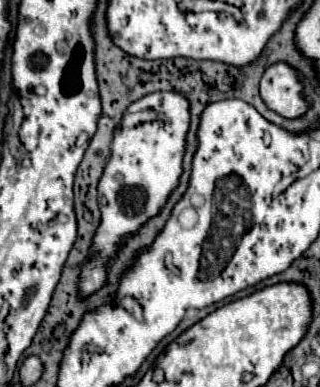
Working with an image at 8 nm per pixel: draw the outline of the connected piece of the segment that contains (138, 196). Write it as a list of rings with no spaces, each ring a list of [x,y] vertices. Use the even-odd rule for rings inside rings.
[[[151,93],[139,99],[139,103],[135,103],[135,109],[145,107],[155,107],[156,111],[147,109],[137,113],[125,113],[121,125],[133,128],[119,127],[113,134],[111,155],[98,184],[98,193],[108,196],[108,201],[103,205],[105,199],[99,197],[103,219],[89,251],[89,263],[83,265],[79,277],[79,289],[83,297],[89,297],[105,283],[101,263],[119,239],[119,223],[123,223],[123,231],[131,233],[137,231],[147,219],[155,217],[165,205],[169,193],[177,187],[179,177],[183,173],[185,135],[189,131],[189,101],[181,93]],[[152,121],[153,123],[143,123]]]

